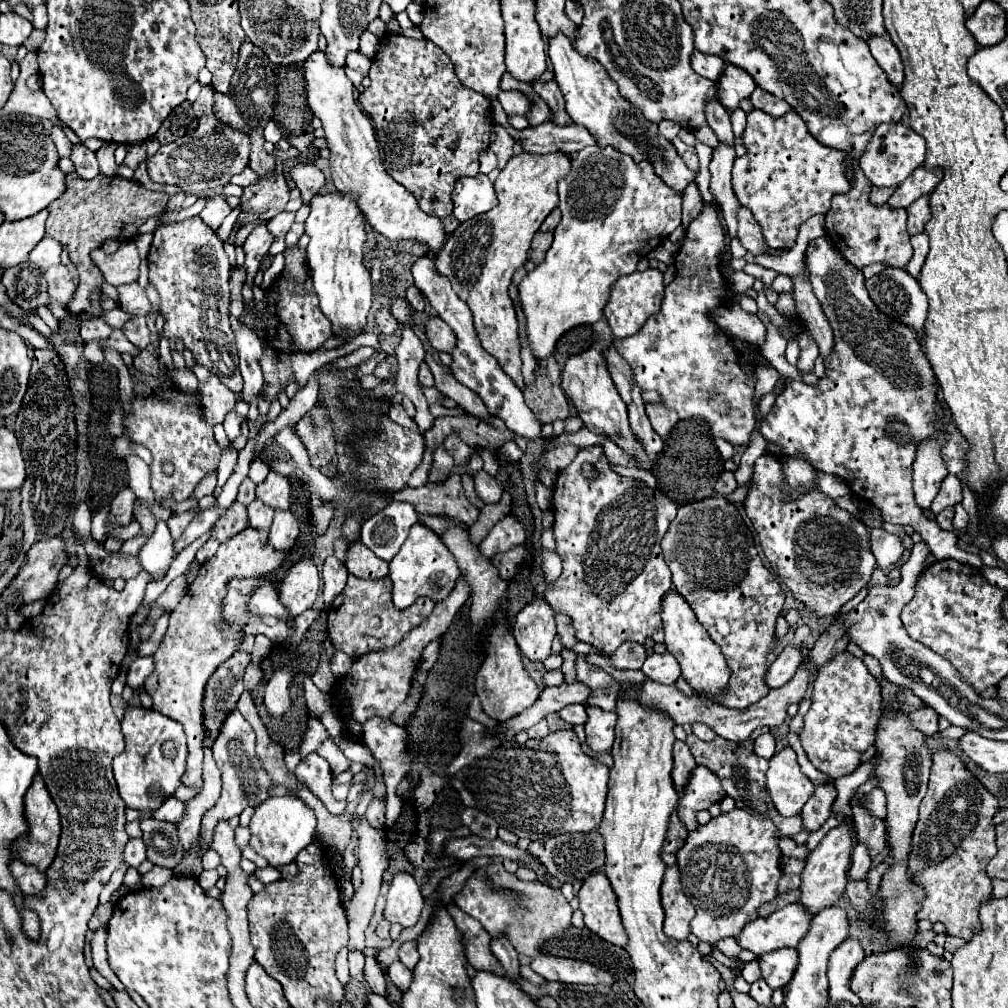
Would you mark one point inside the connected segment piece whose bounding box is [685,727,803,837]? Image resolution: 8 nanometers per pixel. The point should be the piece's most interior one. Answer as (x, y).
(742, 773)

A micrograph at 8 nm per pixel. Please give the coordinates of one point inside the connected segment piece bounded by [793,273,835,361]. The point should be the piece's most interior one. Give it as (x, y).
(810, 311)

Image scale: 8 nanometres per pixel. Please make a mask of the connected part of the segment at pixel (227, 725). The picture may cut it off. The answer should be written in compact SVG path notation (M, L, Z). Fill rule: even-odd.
M233 709L221 729L219 729L219 735L217 739L213 741L213 757L215 757L215 763L221 771L221 779L223 779L223 791L221 791L221 797L219 801L215 803L215 807L211 807L203 821L201 821L201 837L203 837L203 845L199 850L200 858L203 857L203 853L209 849L209 839L213 835L213 827L217 825L219 819L231 819L235 816L241 815L241 811L249 805L259 805L261 801L265 801L269 797L269 787L273 785L273 781L267 777L267 773L261 769L257 757L255 757L255 733L251 729L251 725L245 721L245 717Z

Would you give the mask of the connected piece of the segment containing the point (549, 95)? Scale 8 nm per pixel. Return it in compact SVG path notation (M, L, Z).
M553 79L551 81L535 81L533 89L551 107L553 121L557 125L569 125L571 123L571 117L565 111L565 99L563 99L563 95L559 91L559 85Z

